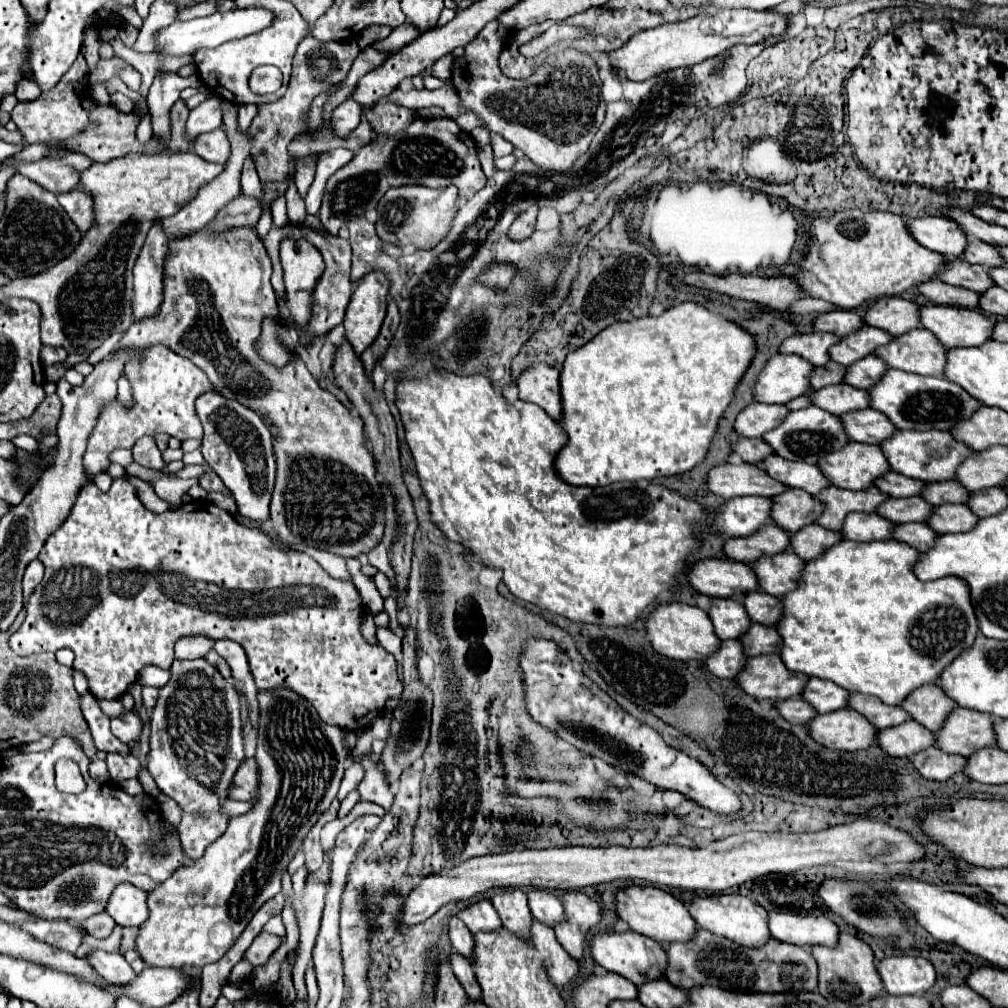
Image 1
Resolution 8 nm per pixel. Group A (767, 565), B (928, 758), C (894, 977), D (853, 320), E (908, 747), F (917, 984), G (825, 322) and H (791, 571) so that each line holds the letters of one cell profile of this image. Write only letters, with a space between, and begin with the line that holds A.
A H
B
C F
D G
E

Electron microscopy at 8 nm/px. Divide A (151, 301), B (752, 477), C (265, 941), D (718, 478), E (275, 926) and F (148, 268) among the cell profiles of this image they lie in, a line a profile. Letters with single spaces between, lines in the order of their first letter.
A F
B D
C
E

